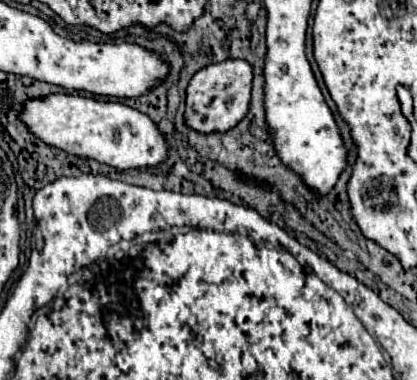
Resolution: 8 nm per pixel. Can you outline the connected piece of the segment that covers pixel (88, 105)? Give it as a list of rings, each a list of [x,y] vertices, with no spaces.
[[[50,94],[44,98],[30,98],[22,104],[22,110],[18,114],[20,122],[34,134],[38,140],[42,140],[48,146],[60,148],[68,154],[74,154],[78,158],[92,158],[96,162],[108,164],[118,170],[128,170],[128,168],[142,168],[142,166],[156,166],[166,160],[168,154],[168,144],[152,124],[152,120],[138,112],[136,108],[130,108],[120,102],[98,102],[86,96],[78,94]]]

